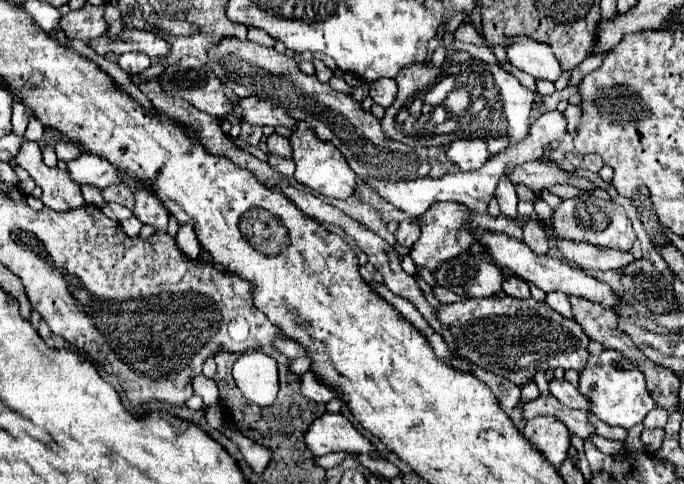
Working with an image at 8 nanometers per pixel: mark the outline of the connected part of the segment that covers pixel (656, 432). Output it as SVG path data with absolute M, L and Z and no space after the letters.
M654 428L654 430L644 430L642 432L642 444L646 448L646 452L658 452L658 448L662 446L662 440L664 440L664 430L662 428Z

